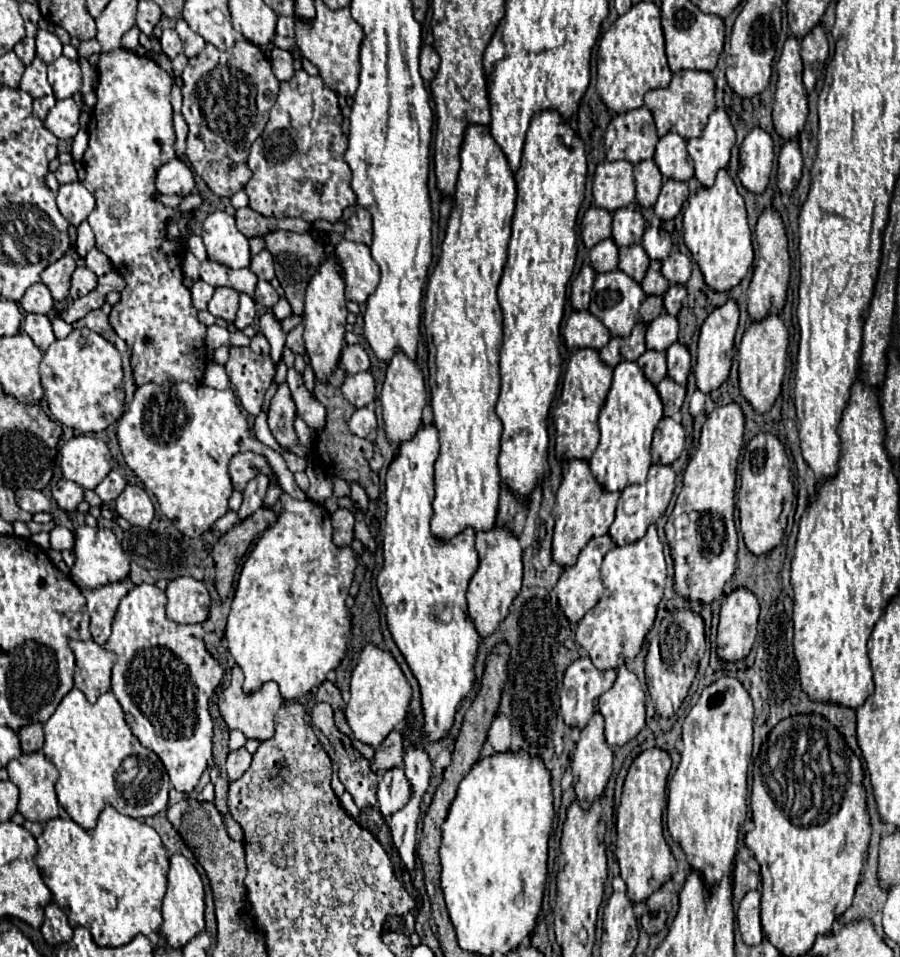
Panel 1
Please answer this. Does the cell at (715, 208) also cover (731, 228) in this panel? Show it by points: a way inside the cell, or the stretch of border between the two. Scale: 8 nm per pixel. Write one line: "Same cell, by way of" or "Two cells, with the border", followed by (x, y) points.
Same cell, by way of (723, 216)

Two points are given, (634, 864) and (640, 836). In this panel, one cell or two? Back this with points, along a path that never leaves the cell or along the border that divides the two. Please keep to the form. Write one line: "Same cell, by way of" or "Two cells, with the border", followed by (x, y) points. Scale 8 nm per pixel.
Same cell, by way of (641, 865)

